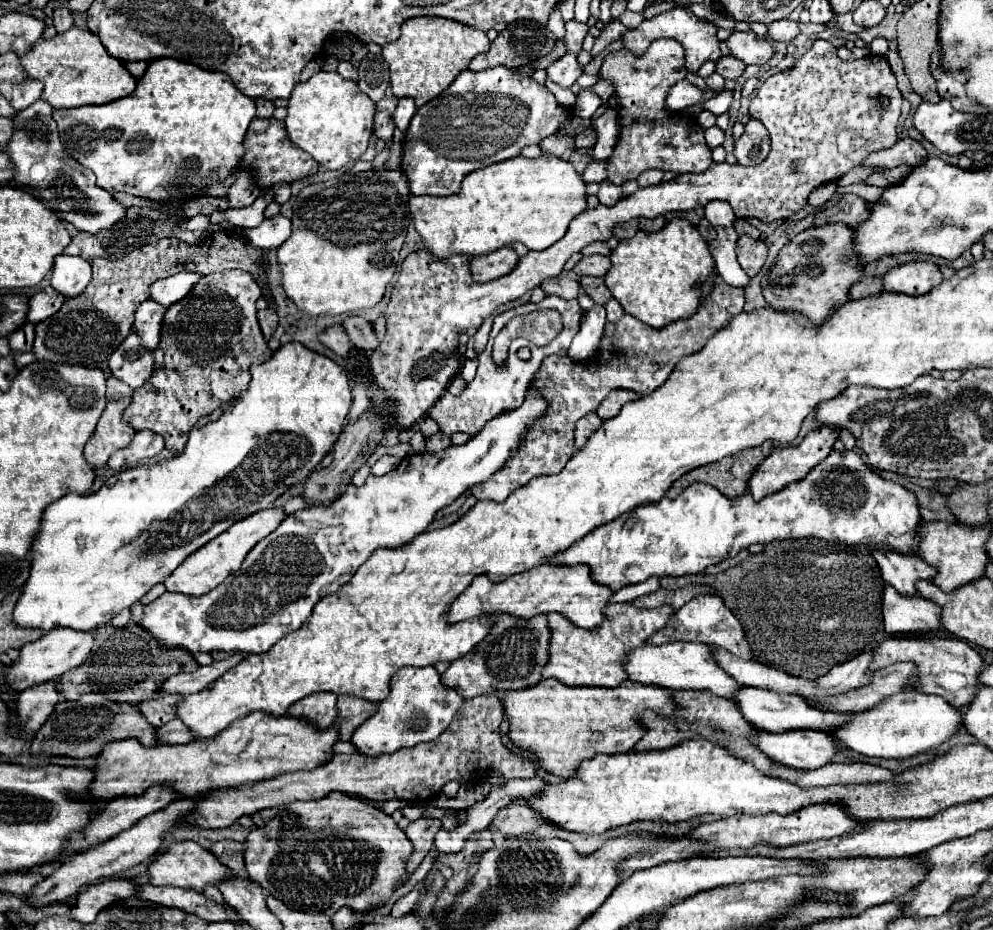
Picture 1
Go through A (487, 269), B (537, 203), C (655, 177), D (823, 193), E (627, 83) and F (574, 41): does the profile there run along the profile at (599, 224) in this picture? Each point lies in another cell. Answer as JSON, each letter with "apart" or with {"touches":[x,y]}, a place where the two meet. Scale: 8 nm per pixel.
{"A":{"touches":[490,280]},"B":{"touches":[562,236]},"C":{"touches":[650,184]},"D":{"touches":[819,186]},"E":{"touches":[695,172]},"F":"apart"}

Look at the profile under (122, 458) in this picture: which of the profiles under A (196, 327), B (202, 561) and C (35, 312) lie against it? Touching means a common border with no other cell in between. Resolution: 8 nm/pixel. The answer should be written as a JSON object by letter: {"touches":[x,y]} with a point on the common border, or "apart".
{"A":{"touches":[153,432]},"B":"apart","C":"apart"}

